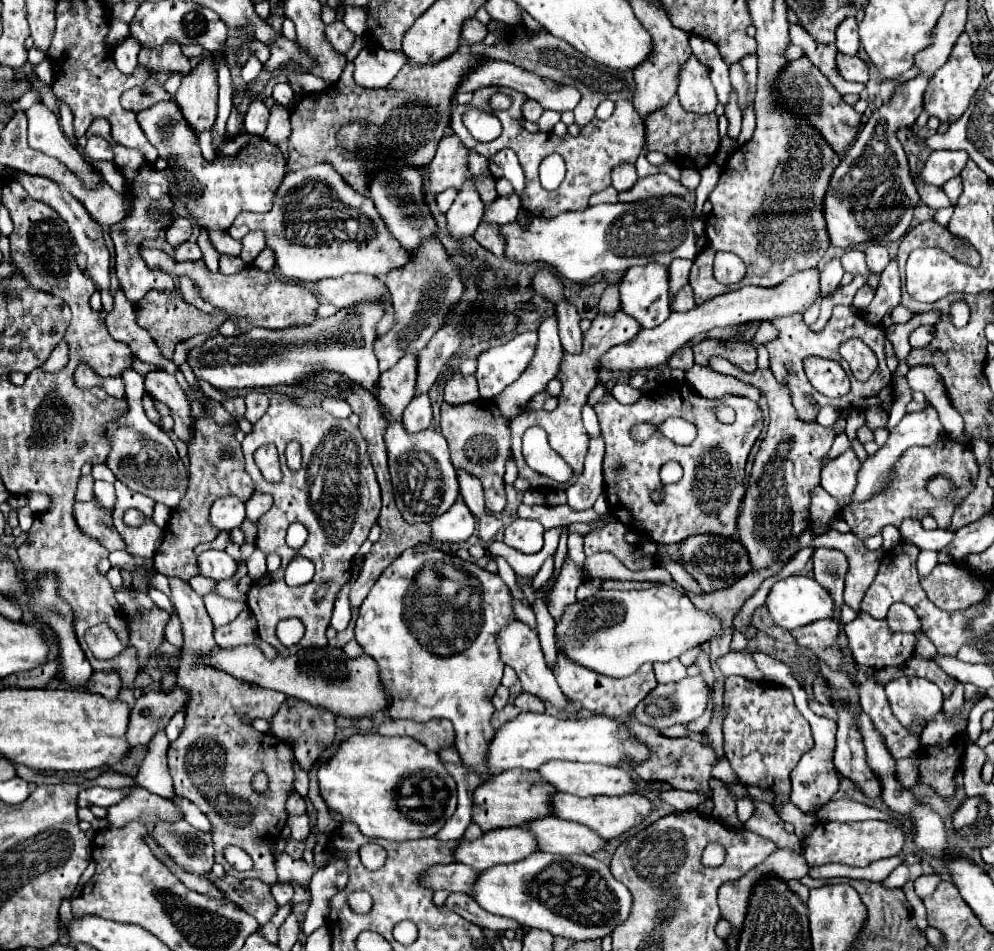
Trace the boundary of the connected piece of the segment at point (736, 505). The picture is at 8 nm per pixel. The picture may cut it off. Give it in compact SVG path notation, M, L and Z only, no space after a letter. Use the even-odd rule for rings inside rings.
M667 382L646 392L635 404L621 404L607 394L593 406L599 418L599 428L607 444L607 456L603 460L603 480L605 494L609 498L609 510L613 518L625 524L629 530L649 536L649 540L659 544L677 544L687 536L695 534L715 534L729 540L737 538L737 516L745 496L745 464L747 456L763 430L763 412L757 402L743 396L723 396L719 402L729 404L737 420L729 426L719 422L705 422L705 408L695 408L701 398L689 382ZM669 416L681 416L697 426L697 438L689 446L671 444L659 430L645 442L631 438L631 428L637 424L653 424L659 428ZM675 460L683 468L683 478L677 484L663 484L659 470L665 462ZM621 462L623 470L617 472L615 464ZM661 488L663 502L653 504L651 492Z

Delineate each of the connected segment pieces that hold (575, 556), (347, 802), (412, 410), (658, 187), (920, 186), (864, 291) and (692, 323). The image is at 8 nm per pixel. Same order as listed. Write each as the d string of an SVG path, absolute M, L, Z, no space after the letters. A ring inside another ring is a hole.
M571 532L571 534L568 535L567 548L568 553L570 552L568 556L574 560L574 562L577 562L579 566L583 566L586 558L583 552L583 536L577 534L577 532Z
M369 732L347 738L341 742L333 758L319 768L319 788L327 806L337 810L343 816L343 822L355 822L369 838L385 838L393 842L435 836L457 808L455 780L445 770L439 754L407 736L391 738Z
M415 396L409 406L403 412L403 428L413 434L413 432L421 432L427 430L431 422L431 402L429 396Z
M655 174L655 176L647 176L647 178L637 180L637 184L631 190L621 192L619 202L637 202L637 200L647 200L647 198L657 198L657 196L683 198L687 192L689 190L681 182L671 180L669 176L663 176L663 174Z
M918 175L913 179L914 184L917 184L917 192L919 192L919 196L921 196L921 200L929 206L929 208L933 208L933 210L937 210L937 208L945 208L945 206L949 206L949 198L945 196L945 192L941 190L941 188L937 188L937 186L933 186L933 184L927 184L927 182L918 182Z
M860 288L856 292L852 304L858 310L865 310L873 300L874 295L875 291L873 291L871 288Z
M803 270L795 272L787 278L787 282L775 286L775 288L759 288L759 286L745 286L737 292L727 292L717 296L715 300L709 300L701 306L695 306L691 312L673 312L661 326L651 330L641 330L633 340L619 344L607 352L601 360L601 368L607 370L629 370L637 372L643 368L655 368L659 364L665 364L677 348L681 348L685 342L693 340L699 334L705 334L713 328L727 328L727 326L739 326L753 320L773 320L779 316L789 314L803 314L809 310L809 306L819 298L821 286L819 286L819 272L817 270Z

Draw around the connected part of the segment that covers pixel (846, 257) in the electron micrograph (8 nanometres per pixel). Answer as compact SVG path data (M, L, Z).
M847 250L843 256L841 256L841 262L843 262L843 270L845 272L851 272L853 276L861 274L861 276L869 276L869 268L865 264L865 254L861 250Z

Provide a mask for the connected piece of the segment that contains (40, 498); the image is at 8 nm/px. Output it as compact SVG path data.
M31 494L29 496L29 508L39 514L39 512L45 512L49 508L49 498L45 494Z

